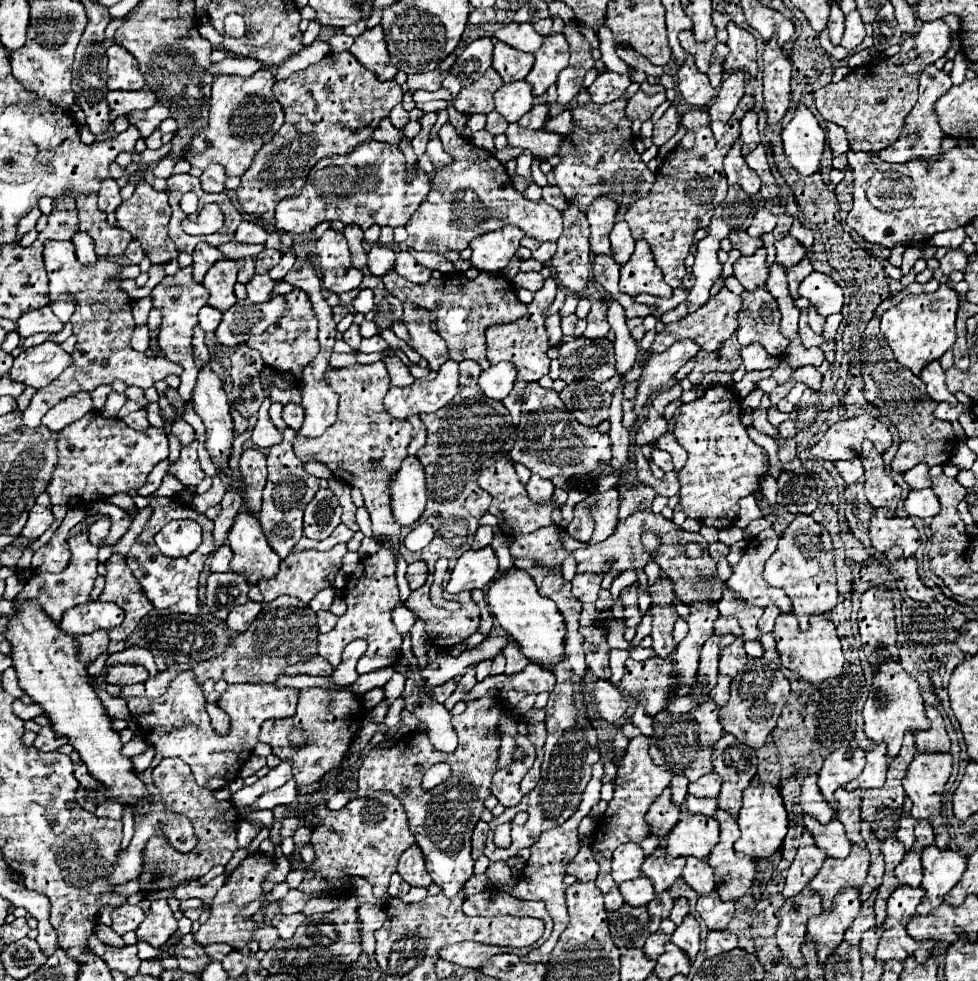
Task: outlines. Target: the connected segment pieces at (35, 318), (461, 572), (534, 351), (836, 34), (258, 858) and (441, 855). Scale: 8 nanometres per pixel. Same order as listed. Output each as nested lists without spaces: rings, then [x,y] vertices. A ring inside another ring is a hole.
[[[50,307],[28,311],[28,313],[24,313],[18,319],[18,333],[20,333],[20,337],[30,337],[34,333],[60,333],[62,327],[64,325],[52,313]]]
[[[490,545],[478,551],[470,549],[458,559],[446,589],[448,593],[484,589],[496,577],[496,573],[498,573],[498,559]]]
[[[546,279],[544,287],[540,291],[536,291],[534,301],[528,305],[528,313],[522,319],[518,319],[516,323],[508,323],[508,325],[492,325],[485,333],[486,343],[488,343],[488,361],[490,363],[510,361],[518,369],[516,385],[510,391],[510,395],[502,401],[504,407],[510,411],[514,425],[520,421],[520,407],[522,407],[522,395],[524,395],[526,385],[532,381],[538,381],[542,375],[546,375],[548,367],[550,367],[550,359],[546,355],[550,345],[548,345],[548,333],[546,333],[544,321],[546,321],[546,309],[552,305],[554,297],[556,297],[556,281]]]
[[[830,3],[830,5],[832,5],[832,11],[828,17],[828,33],[830,33],[832,45],[840,45],[840,39],[844,33],[844,13],[836,3]]]
[[[260,851],[248,855],[248,857],[234,869],[234,873],[228,875],[226,883],[218,889],[218,893],[216,893],[212,905],[210,905],[210,917],[208,917],[208,921],[206,921],[204,925],[200,925],[200,929],[194,933],[196,943],[200,943],[202,947],[206,947],[206,945],[210,945],[210,943],[226,943],[226,945],[230,945],[232,949],[238,951],[238,949],[244,949],[244,947],[254,939],[254,941],[260,943],[260,949],[262,949],[262,951],[272,949],[274,943],[280,939],[278,931],[270,925],[270,919],[280,911],[278,903],[268,905],[266,921],[264,921],[264,927],[260,927],[260,929],[256,927],[254,921],[244,921],[244,919],[240,917],[240,911],[242,911],[244,905],[248,905],[250,901],[260,899],[262,881],[264,881],[264,877],[266,877],[266,873],[272,871],[272,869],[274,869],[272,861],[270,861],[266,855],[262,855]]]
[[[484,697],[484,699],[468,701],[466,705],[468,707],[464,713],[452,717],[454,729],[458,733],[458,747],[454,753],[442,753],[436,747],[432,747],[432,743],[424,731],[424,733],[416,733],[416,735],[406,735],[400,741],[396,741],[392,747],[372,749],[362,759],[362,765],[358,769],[358,797],[370,797],[374,791],[390,791],[392,795],[396,793],[396,797],[400,799],[400,803],[404,805],[404,809],[408,813],[408,827],[416,839],[416,845],[420,847],[420,851],[424,855],[426,871],[430,873],[432,881],[438,887],[442,887],[442,891],[448,899],[458,895],[458,891],[462,891],[466,881],[474,875],[474,859],[470,857],[470,837],[472,837],[472,831],[478,823],[480,813],[484,811],[484,799],[490,795],[488,787],[490,787],[492,775],[498,769],[498,755],[500,755],[500,739],[488,735],[488,729],[498,727],[498,717],[502,715],[502,701],[496,697]],[[442,761],[452,765],[452,775],[446,783],[442,783],[434,791],[426,793],[420,787],[422,775],[428,767],[442,763]]]

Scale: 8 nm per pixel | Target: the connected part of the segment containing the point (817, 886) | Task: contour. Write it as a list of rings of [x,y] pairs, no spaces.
[[[852,845],[852,851],[846,859],[832,859],[828,857],[824,865],[820,867],[818,875],[810,881],[810,887],[820,893],[822,907],[828,911],[832,907],[832,899],[844,885],[862,887],[870,865],[870,853],[868,849],[862,849],[858,845]]]

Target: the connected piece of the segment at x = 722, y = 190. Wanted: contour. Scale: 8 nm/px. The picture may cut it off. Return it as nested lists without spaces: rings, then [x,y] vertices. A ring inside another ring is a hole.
[[[704,109],[686,111],[680,117],[680,125],[684,125],[686,135],[680,141],[678,149],[674,149],[674,153],[664,157],[660,163],[652,191],[644,199],[634,201],[624,215],[632,237],[646,239],[650,243],[654,261],[664,271],[664,279],[670,287],[678,287],[682,283],[682,275],[686,271],[684,259],[688,257],[690,245],[694,243],[694,233],[700,227],[710,225],[714,207],[718,207],[726,197],[728,183],[722,169],[722,159],[740,135],[738,121],[732,117],[728,121],[728,131],[724,133],[724,143],[718,143],[712,137],[708,113]]]

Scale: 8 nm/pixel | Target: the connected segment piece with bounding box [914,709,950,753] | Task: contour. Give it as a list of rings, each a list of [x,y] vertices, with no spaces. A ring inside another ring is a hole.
[[[928,709],[928,717],[932,721],[932,727],[926,731],[916,731],[916,747],[920,753],[924,751],[950,751],[950,739],[944,729],[944,719],[934,711]]]

